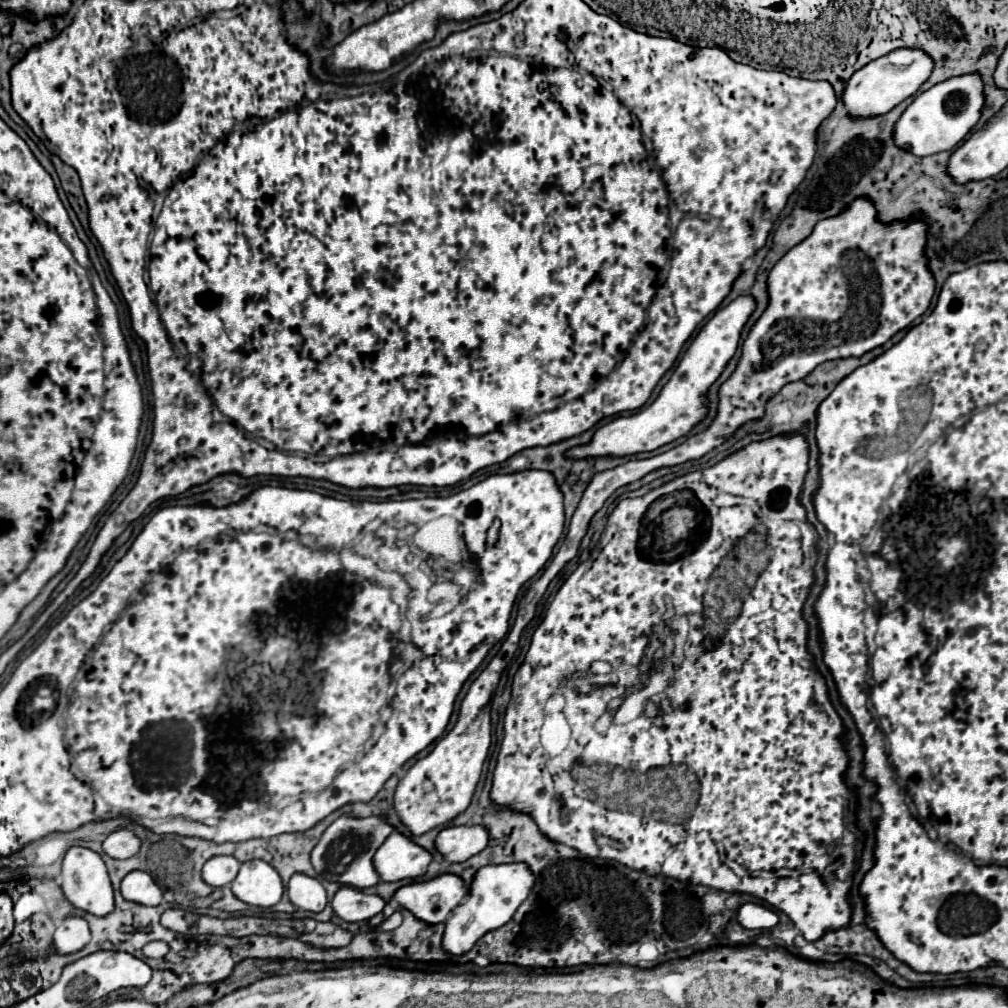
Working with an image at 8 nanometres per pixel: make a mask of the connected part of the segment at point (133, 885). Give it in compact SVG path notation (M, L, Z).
M131 871L121 881L121 895L133 903L159 905L163 901L161 889L147 871Z

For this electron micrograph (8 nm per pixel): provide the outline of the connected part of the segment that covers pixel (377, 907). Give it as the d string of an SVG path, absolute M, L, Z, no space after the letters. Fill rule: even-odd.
M343 885L335 893L335 897L331 901L331 907L333 907L337 917L351 923L351 921L371 919L373 915L383 911L385 901L379 895L369 895L369 893L363 893L361 889Z

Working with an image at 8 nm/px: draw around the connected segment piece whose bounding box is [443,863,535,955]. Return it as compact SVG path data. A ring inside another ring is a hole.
M503 863L503 865L485 865L475 873L475 881L467 899L453 911L447 919L443 947L453 955L467 953L487 931L493 931L505 925L517 907L527 899L535 883L535 873L527 863Z

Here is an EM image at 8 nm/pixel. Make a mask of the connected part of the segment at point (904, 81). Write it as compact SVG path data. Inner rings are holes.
M893 49L889 55L883 55L881 59L875 59L867 63L863 69L859 69L843 91L843 101L849 109L849 115L853 117L865 117L865 115L885 115L895 105L911 97L931 75L935 63L933 59L921 51L921 49Z

